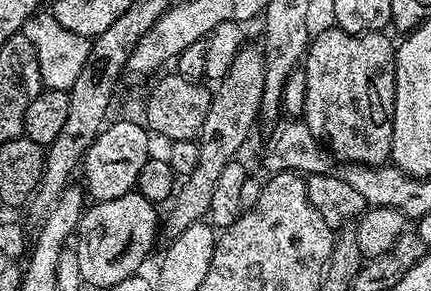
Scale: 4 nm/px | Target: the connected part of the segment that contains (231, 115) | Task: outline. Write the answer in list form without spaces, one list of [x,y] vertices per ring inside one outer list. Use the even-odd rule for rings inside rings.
[[[246,45],[235,53],[235,61],[231,61],[231,69],[216,84],[212,92],[213,100],[207,109],[207,117],[203,120],[203,129],[197,136],[198,164],[191,173],[180,180],[168,208],[169,216],[163,219],[163,235],[166,240],[179,237],[183,229],[202,222],[211,209],[211,196],[220,174],[228,163],[238,158],[237,150],[249,139],[253,126],[259,123],[261,97],[263,95],[263,69],[265,68],[265,52],[260,46]]]

